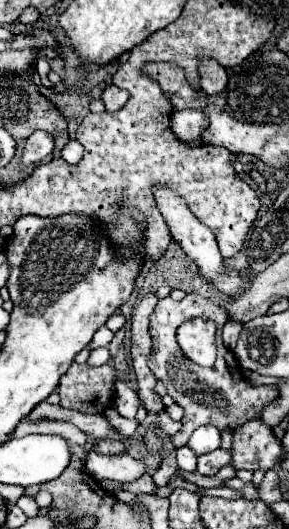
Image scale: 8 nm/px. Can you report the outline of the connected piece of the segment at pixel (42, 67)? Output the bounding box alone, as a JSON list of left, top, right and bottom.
[36,59,54,89]

